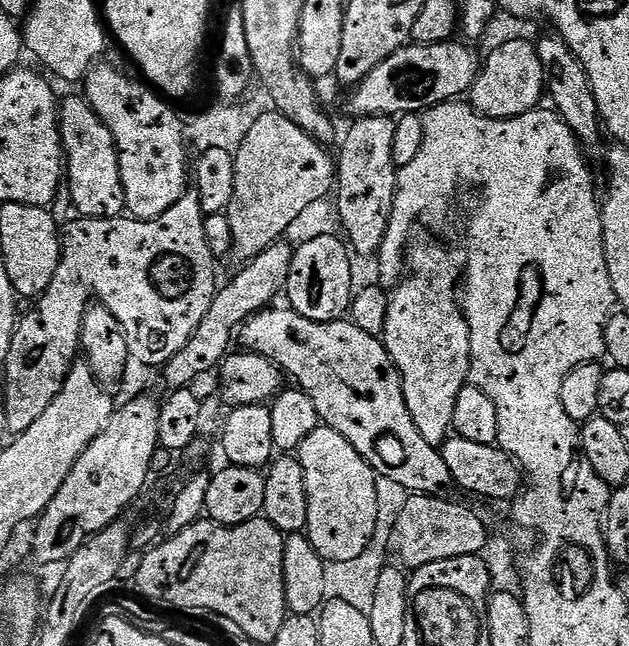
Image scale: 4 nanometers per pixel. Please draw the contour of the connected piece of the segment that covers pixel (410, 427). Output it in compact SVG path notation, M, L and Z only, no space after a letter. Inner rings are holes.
M269 306L248 319L238 333L239 339L244 339L243 347L267 360L273 360L289 377L292 375L296 379L293 380L295 387L303 390L314 402L314 410L318 410L321 421L327 427L338 430L338 434L342 434L342 438L346 438L346 442L350 442L350 446L354 446L354 450L366 458L377 476L397 481L408 492L418 496L444 496L451 493L448 491L453 491L454 485L450 470L439 447L426 442L426 438L418 434L418 426L414 426L414 418L410 418L410 410L406 410L400 371L385 350L383 339L359 329L348 318L314 322L310 318L302 318L302 314L292 311L291 307L276 307Z

